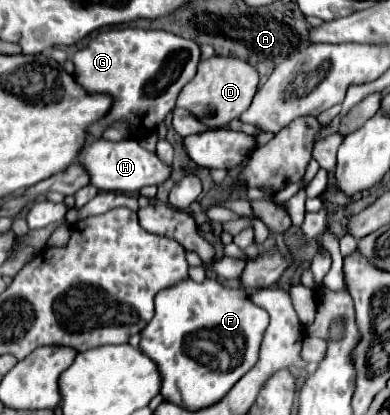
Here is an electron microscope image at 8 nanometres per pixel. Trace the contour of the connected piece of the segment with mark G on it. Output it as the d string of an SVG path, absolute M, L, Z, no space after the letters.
M126 27L126 29L110 29L110 31L98 33L98 37L94 37L84 49L80 49L72 55L72 61L74 61L74 77L86 91L110 93L114 97L114 107L110 109L106 119L102 119L102 123L94 123L90 127L90 133L94 137L100 137L104 127L108 127L110 123L128 121L134 129L132 137L140 139L156 129L156 125L166 117L166 113L174 109L174 103L176 103L182 87L190 79L194 79L196 65L200 61L200 49L194 41L182 39L168 31L146 31L146 29Z

